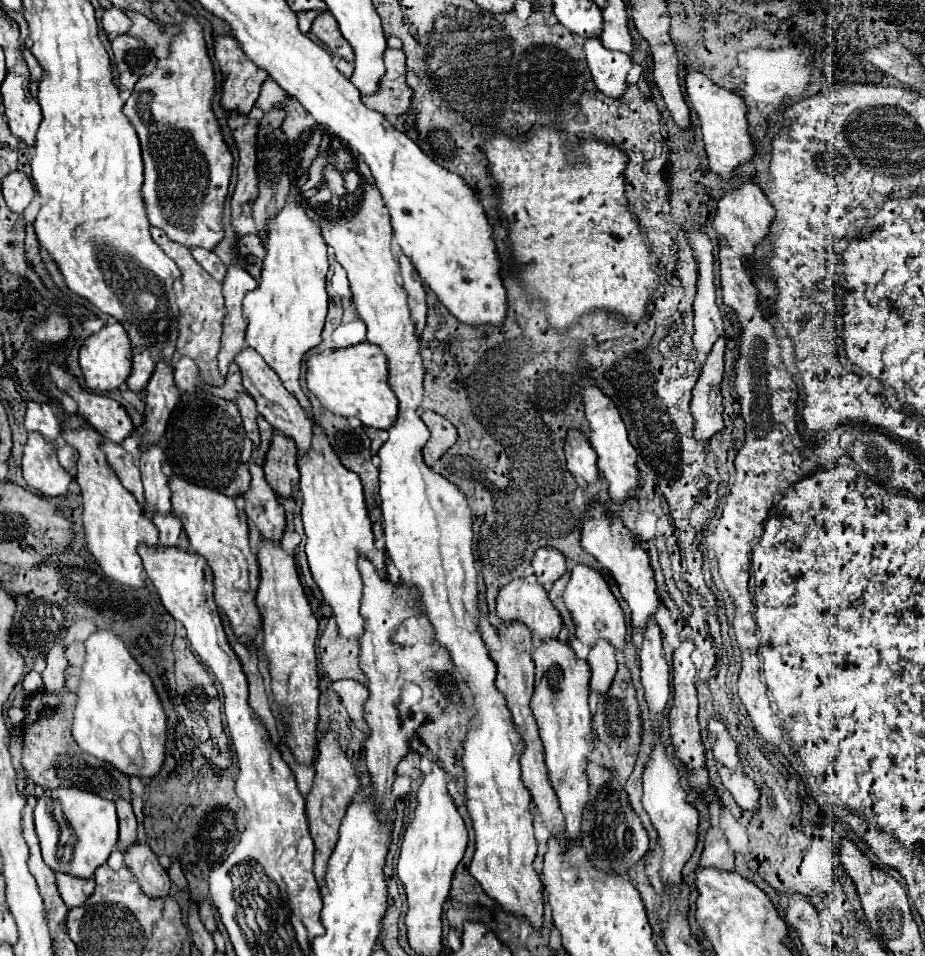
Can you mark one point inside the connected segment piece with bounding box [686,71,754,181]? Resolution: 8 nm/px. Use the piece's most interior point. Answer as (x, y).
(722, 114)

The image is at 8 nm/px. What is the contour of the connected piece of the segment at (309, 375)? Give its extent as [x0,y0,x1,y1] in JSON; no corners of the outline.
[306,341,398,429]

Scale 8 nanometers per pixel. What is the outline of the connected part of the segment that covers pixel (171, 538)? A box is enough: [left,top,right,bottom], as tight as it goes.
[152,513,182,547]

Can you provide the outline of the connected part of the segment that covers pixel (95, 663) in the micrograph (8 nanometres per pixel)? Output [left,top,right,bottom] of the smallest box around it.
[72,629,166,777]

